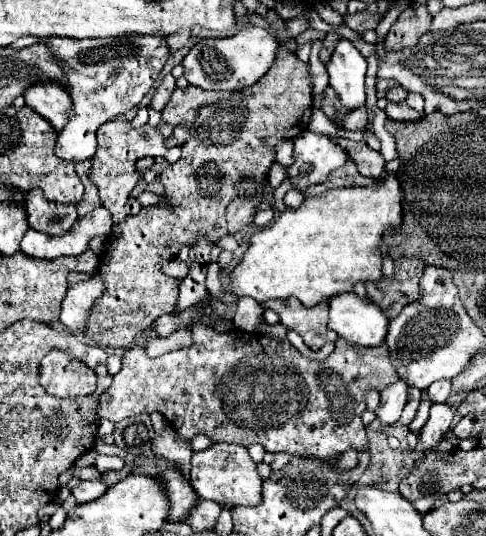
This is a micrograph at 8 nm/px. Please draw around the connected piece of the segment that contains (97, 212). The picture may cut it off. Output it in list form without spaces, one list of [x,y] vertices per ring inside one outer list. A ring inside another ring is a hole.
[[[99,206],[87,216],[79,218],[77,224],[73,224],[73,228],[63,236],[45,236],[43,232],[27,230],[21,240],[21,252],[43,260],[53,260],[59,256],[77,256],[79,252],[87,250],[91,238],[111,234],[111,226],[111,212],[105,206]]]

